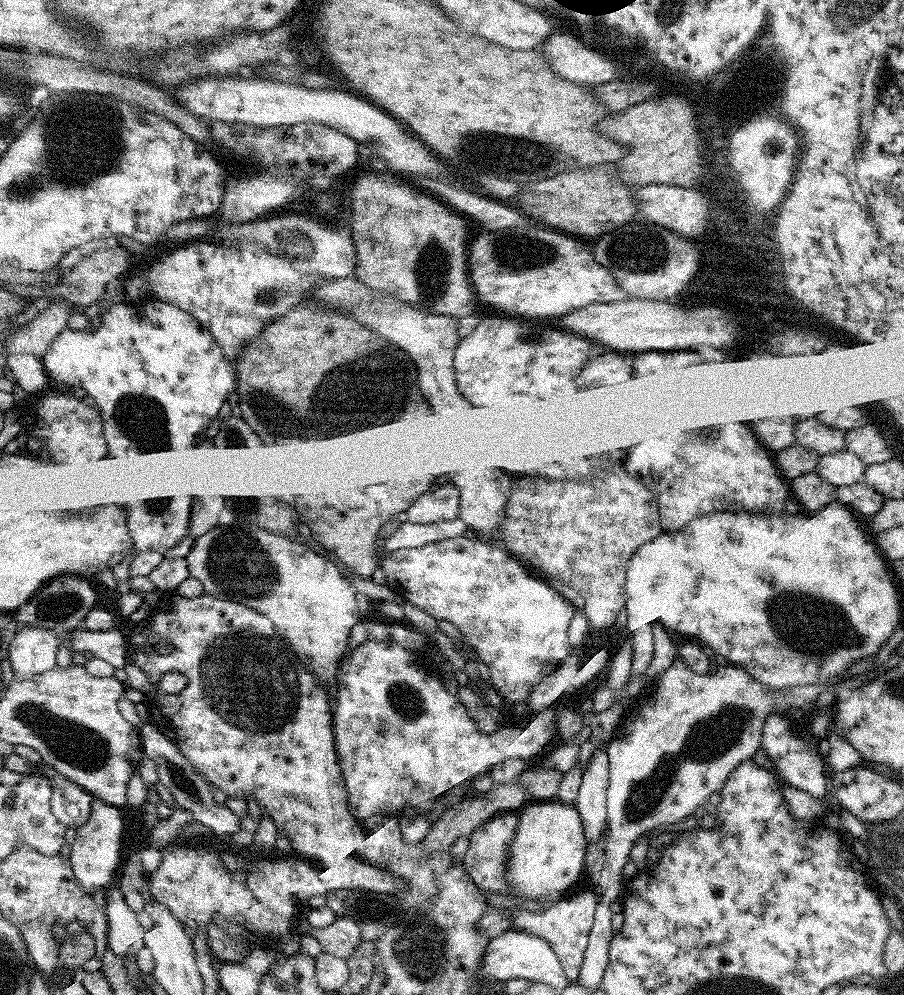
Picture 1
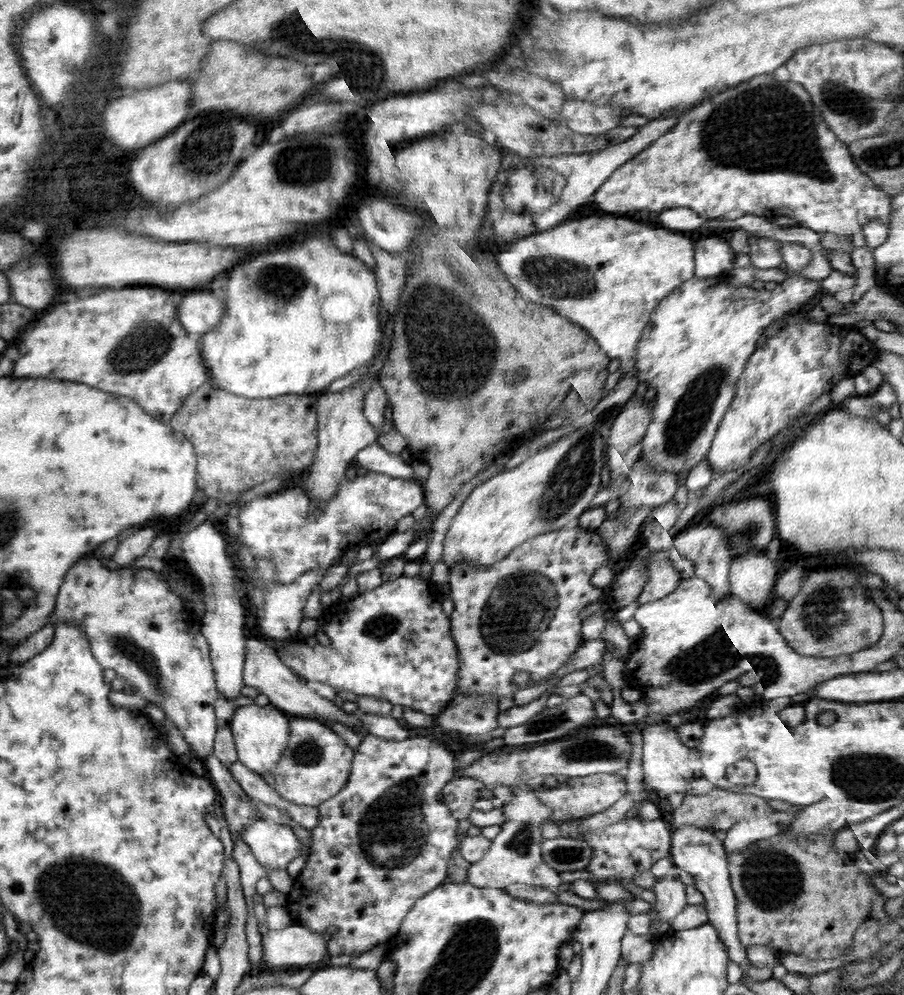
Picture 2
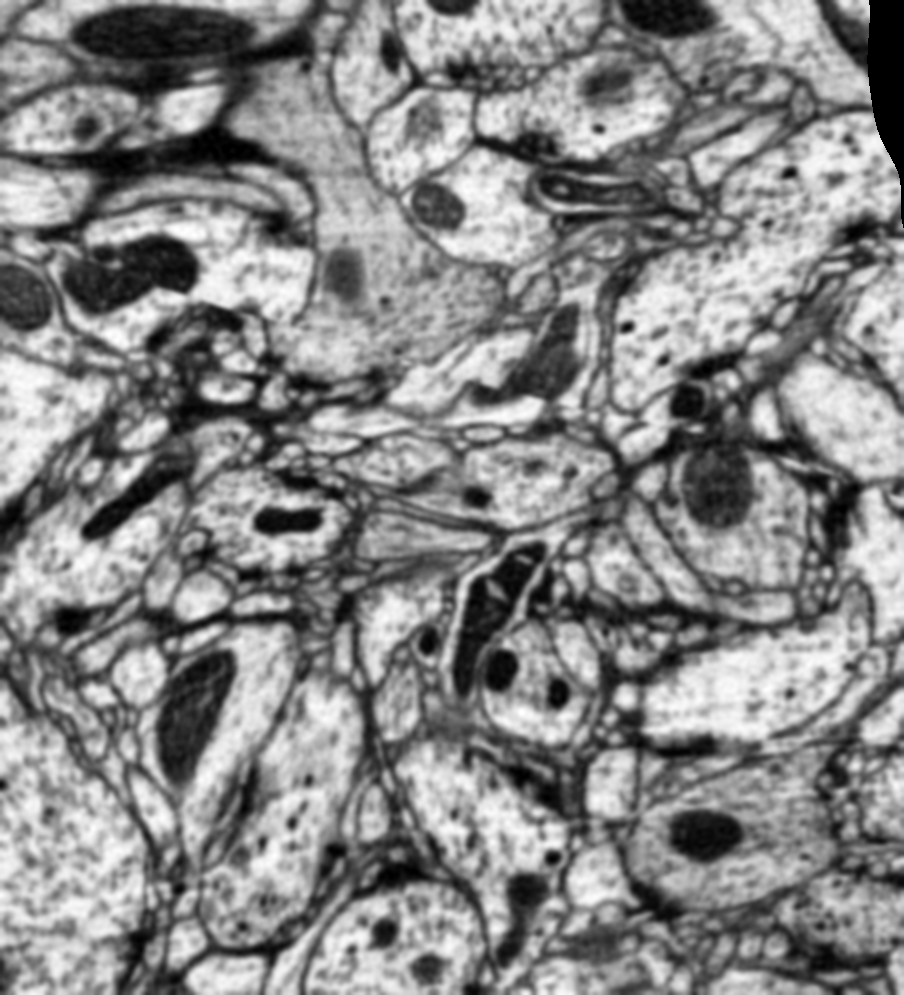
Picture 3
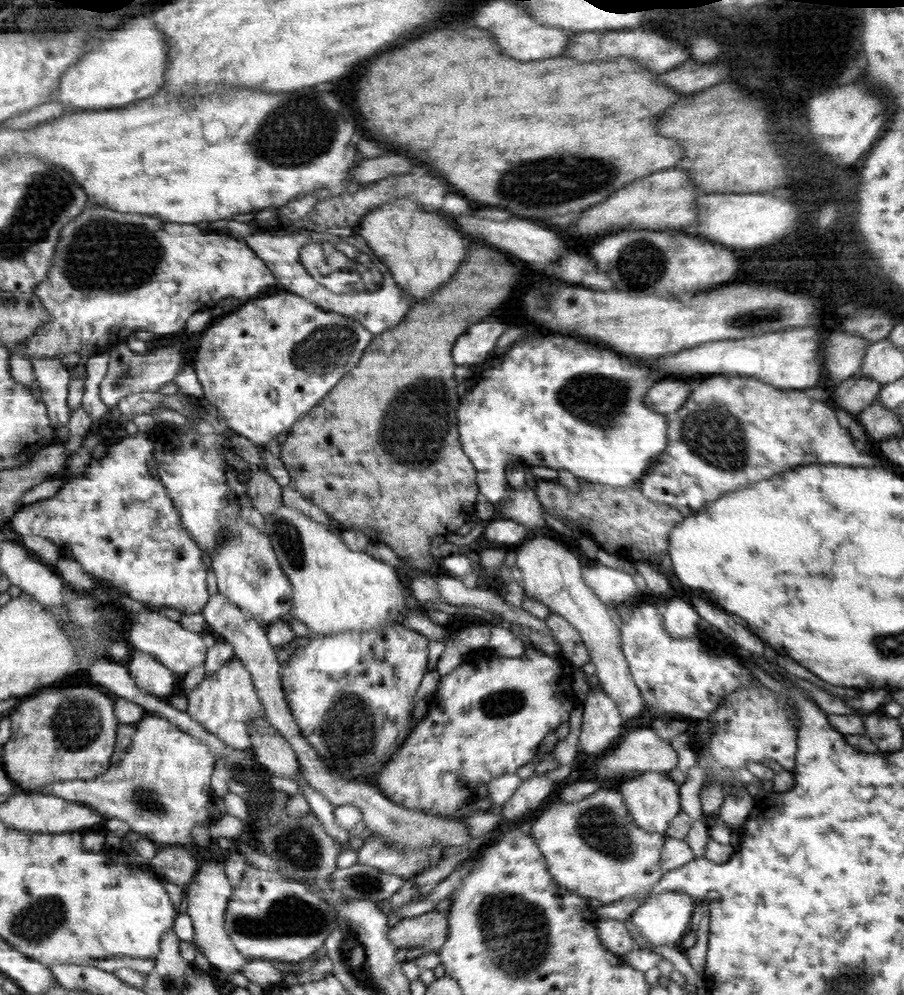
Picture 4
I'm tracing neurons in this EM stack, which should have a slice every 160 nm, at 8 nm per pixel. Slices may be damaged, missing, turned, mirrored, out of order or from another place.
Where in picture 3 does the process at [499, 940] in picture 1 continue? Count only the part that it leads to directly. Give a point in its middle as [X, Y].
[156, 818]

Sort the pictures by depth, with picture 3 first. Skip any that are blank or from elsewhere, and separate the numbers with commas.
3, 4, 2, 1

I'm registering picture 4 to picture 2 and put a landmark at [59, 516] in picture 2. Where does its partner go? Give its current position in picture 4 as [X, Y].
[818, 621]

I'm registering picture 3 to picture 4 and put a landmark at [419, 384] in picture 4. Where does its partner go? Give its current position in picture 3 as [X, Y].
[349, 245]

